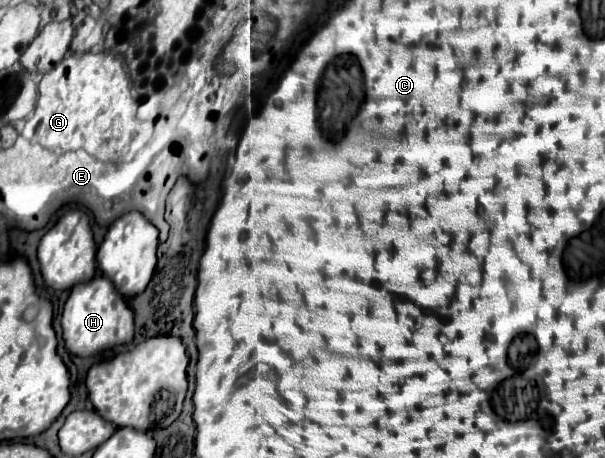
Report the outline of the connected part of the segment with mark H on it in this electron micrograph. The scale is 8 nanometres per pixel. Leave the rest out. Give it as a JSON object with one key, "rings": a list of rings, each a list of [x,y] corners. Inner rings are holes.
{"rings":[[[96,275],[92,281],[80,283],[70,291],[60,323],[64,331],[64,347],[76,357],[92,357],[118,345],[126,345],[134,339],[132,309],[104,275]]]}

